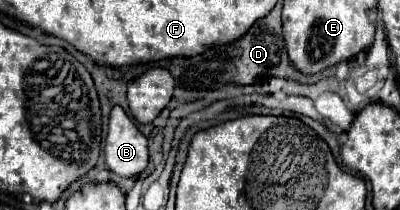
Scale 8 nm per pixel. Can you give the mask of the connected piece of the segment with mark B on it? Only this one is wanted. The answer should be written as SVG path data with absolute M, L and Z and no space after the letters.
M114 106L110 114L104 160L122 178L138 178L148 166L148 140L120 106Z

